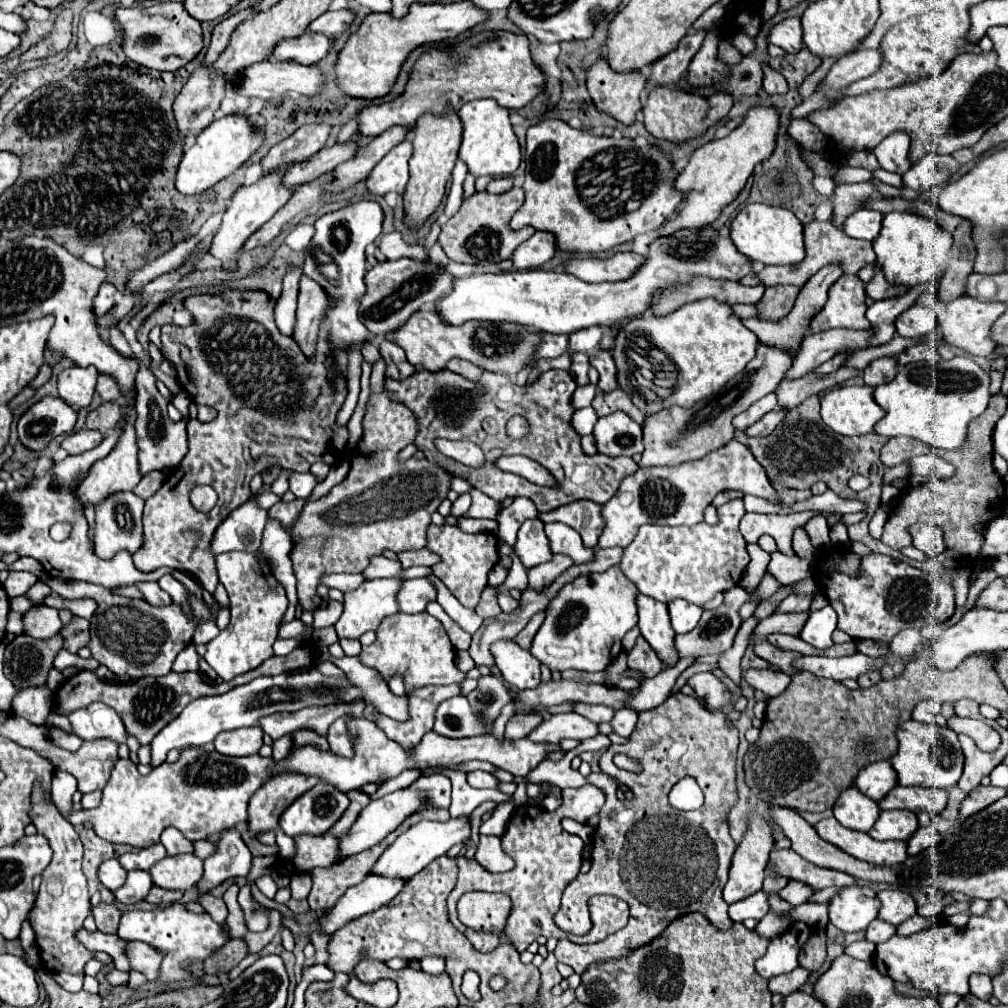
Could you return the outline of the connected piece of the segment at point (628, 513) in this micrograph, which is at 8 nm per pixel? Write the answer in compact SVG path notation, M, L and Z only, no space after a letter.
M730 440L716 452L706 454L696 462L684 462L672 468L640 468L636 474L622 480L618 494L604 504L602 516L606 520L600 536L600 548L620 546L626 548L640 526L664 524L664 526L692 526L704 522L704 510L718 492L742 490L752 496L760 496L772 502L780 502L776 490L770 486L764 468L756 462L752 452L738 440Z

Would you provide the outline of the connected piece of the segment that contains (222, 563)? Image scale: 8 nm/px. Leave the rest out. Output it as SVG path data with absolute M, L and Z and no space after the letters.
M226 552L216 556L216 568L220 584L230 596L230 624L214 640L206 644L204 660L216 670L222 680L234 680L236 676L258 668L266 658L270 658L272 644L278 638L278 628L284 618L289 601L282 584L274 578L270 560L256 552Z

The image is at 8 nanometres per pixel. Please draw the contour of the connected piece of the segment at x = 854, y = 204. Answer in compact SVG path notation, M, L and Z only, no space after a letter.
M862 182L855 184L838 184L834 190L832 206L834 206L834 224L838 228L842 228L842 222L846 216L850 216L854 210L858 210L860 202L866 200L868 196L872 196L874 192L878 192L876 186L872 182Z

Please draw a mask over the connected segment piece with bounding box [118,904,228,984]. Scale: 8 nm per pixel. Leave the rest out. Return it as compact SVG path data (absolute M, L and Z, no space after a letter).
M172 904L166 910L156 910L156 912L126 912L120 918L118 926L118 936L122 940L140 940L150 946L156 946L166 952L164 962L162 962L162 974L158 982L162 984L176 984L182 980L188 980L190 976L182 972L180 964L182 962L192 962L192 960L206 960L214 950L222 948L228 938L222 930L220 924L216 924L210 914L192 914L188 912L182 904Z

